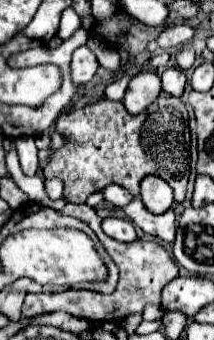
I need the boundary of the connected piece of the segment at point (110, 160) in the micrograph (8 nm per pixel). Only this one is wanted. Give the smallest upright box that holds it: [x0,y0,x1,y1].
[44,96,190,202]

